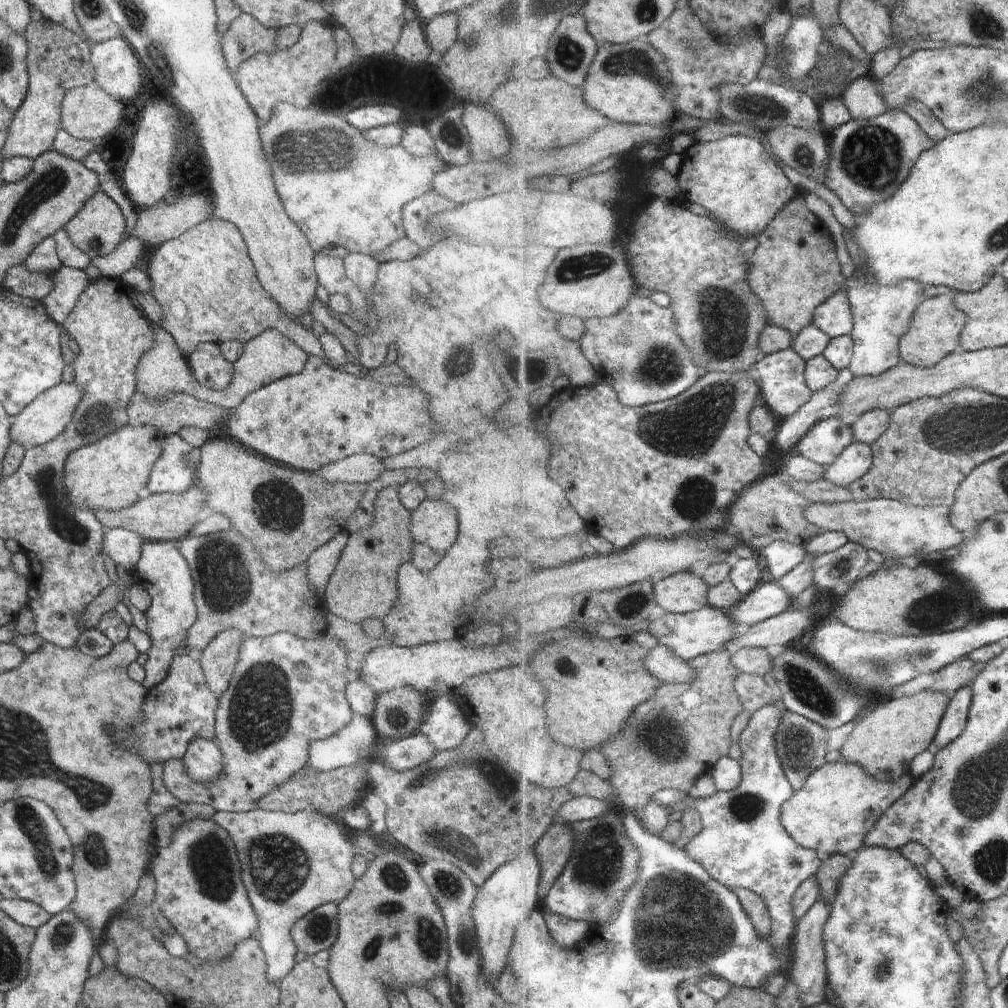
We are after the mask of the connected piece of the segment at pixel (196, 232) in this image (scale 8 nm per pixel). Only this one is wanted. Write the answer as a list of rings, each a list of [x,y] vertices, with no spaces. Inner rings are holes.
[[[210,218],[201,222],[176,238],[163,242],[154,249],[147,268],[151,280],[151,292],[161,306],[164,316],[160,326],[167,330],[176,341],[181,353],[185,356],[196,350],[200,343],[216,343],[236,341],[244,344],[259,335],[263,330],[276,329],[308,355],[320,357],[329,365],[322,350],[320,341],[311,329],[289,317],[277,305],[277,302],[264,290],[256,276],[256,269],[242,233],[230,221]]]

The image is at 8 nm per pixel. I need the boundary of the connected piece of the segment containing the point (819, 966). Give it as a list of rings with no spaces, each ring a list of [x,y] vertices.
[[[821,898],[814,905],[814,908],[804,918],[801,918],[798,922],[798,929],[795,931],[790,976],[792,976],[793,981],[800,987],[803,1004],[806,1007],[819,1005],[827,1000],[829,974],[825,930],[832,916],[833,906],[831,903],[826,902],[824,898]]]

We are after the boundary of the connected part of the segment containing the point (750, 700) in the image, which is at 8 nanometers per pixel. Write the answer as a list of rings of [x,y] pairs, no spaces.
[[[742,673],[735,687],[739,691],[745,709],[733,726],[734,744],[730,756],[740,760],[743,757],[743,748],[739,742],[744,731],[760,709],[780,701],[780,693],[776,686],[768,684],[763,676],[750,673]]]

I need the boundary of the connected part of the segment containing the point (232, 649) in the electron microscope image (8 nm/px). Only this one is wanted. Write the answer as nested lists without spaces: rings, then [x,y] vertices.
[[[237,628],[216,635],[197,656],[208,688],[219,699],[234,674],[241,644],[247,636]]]

